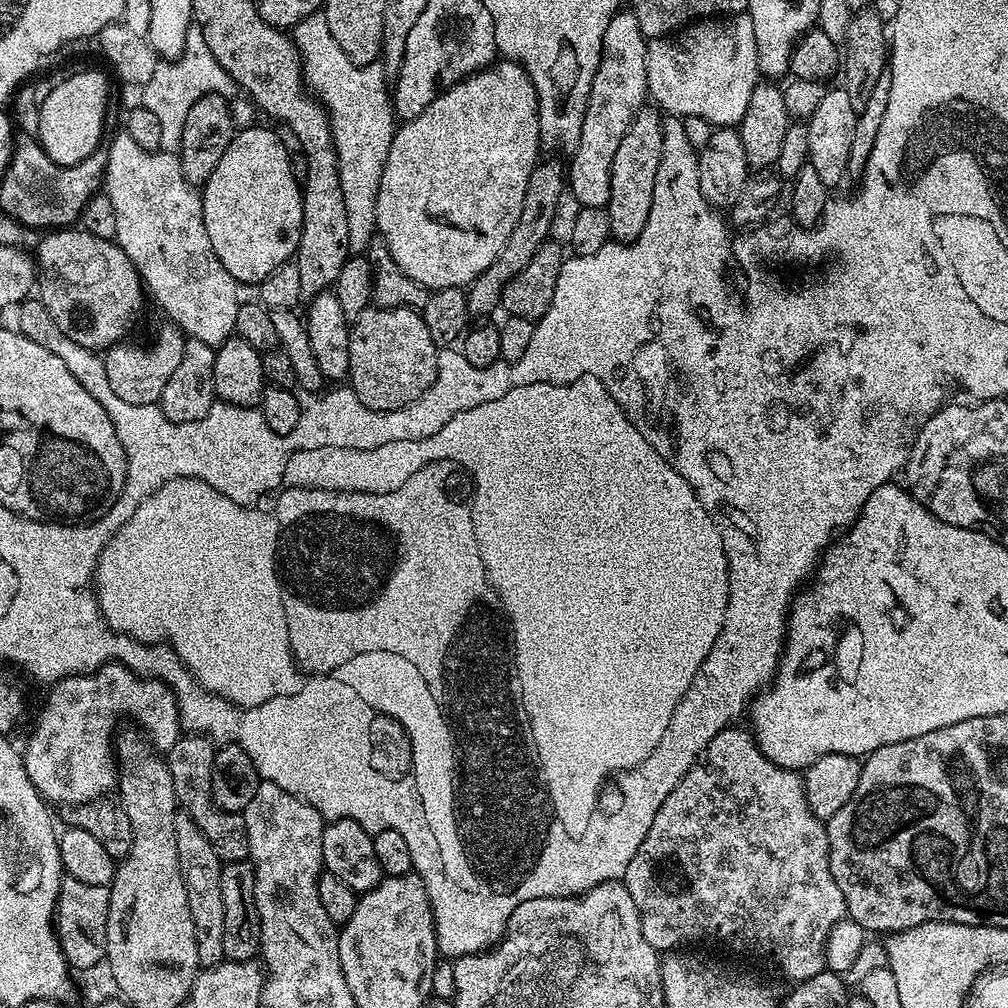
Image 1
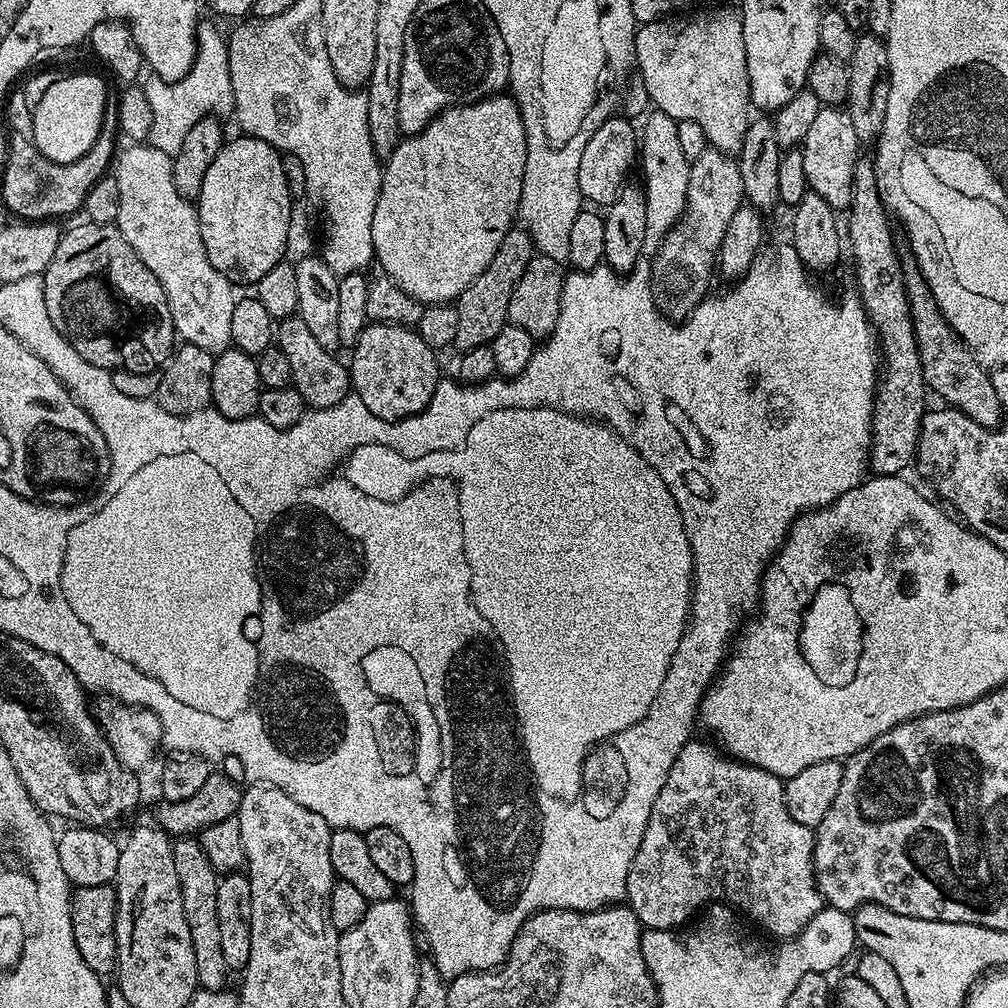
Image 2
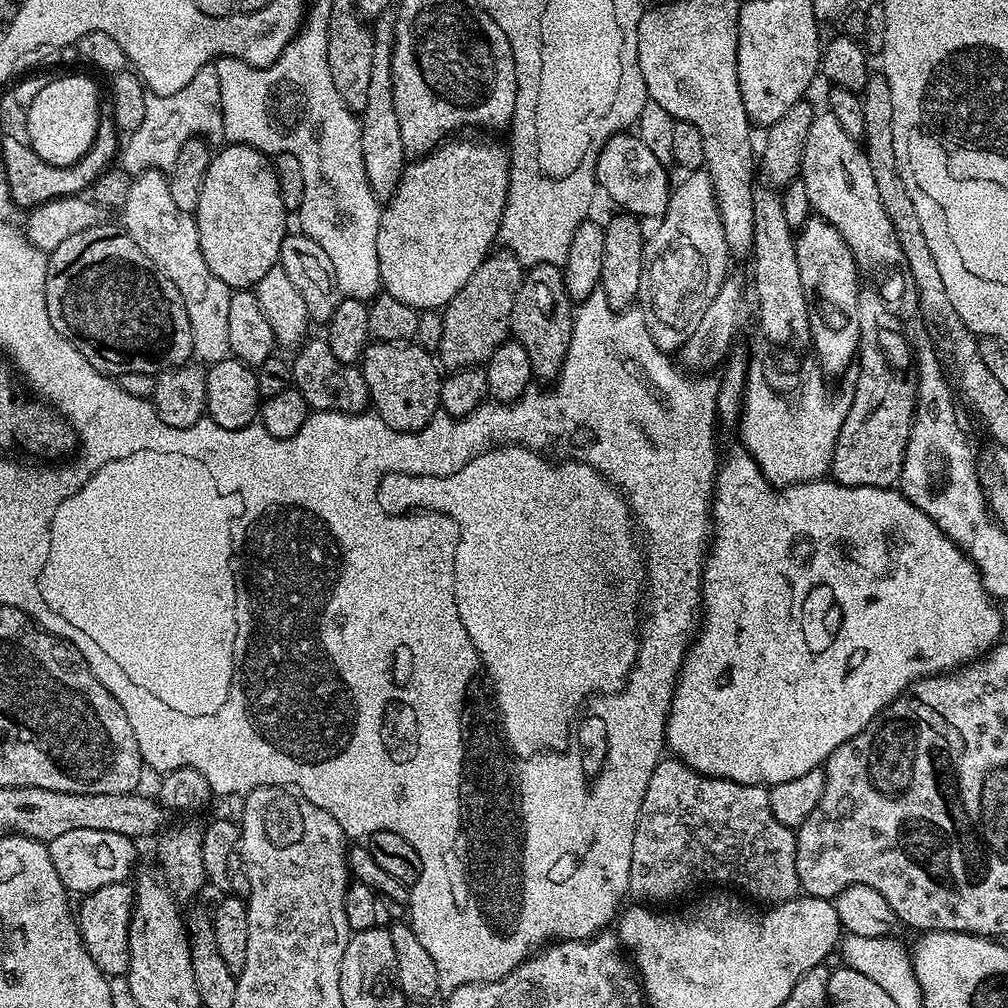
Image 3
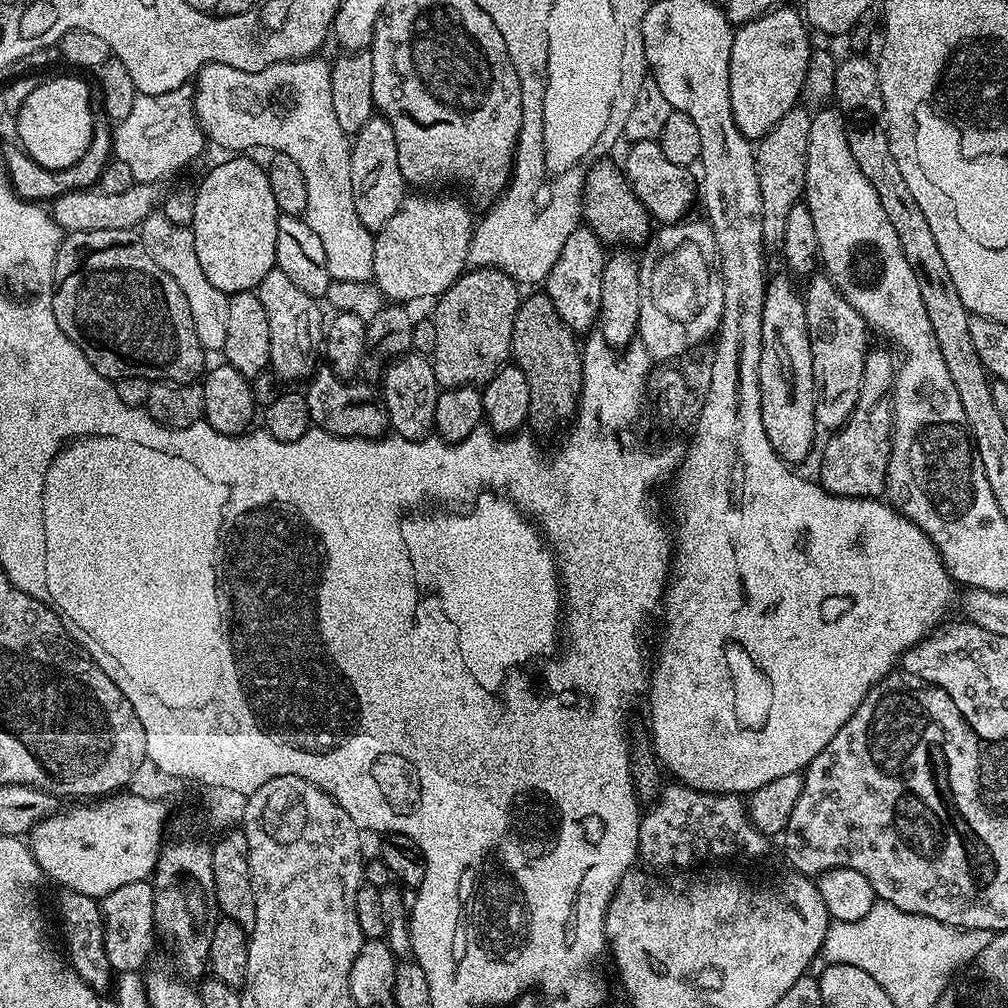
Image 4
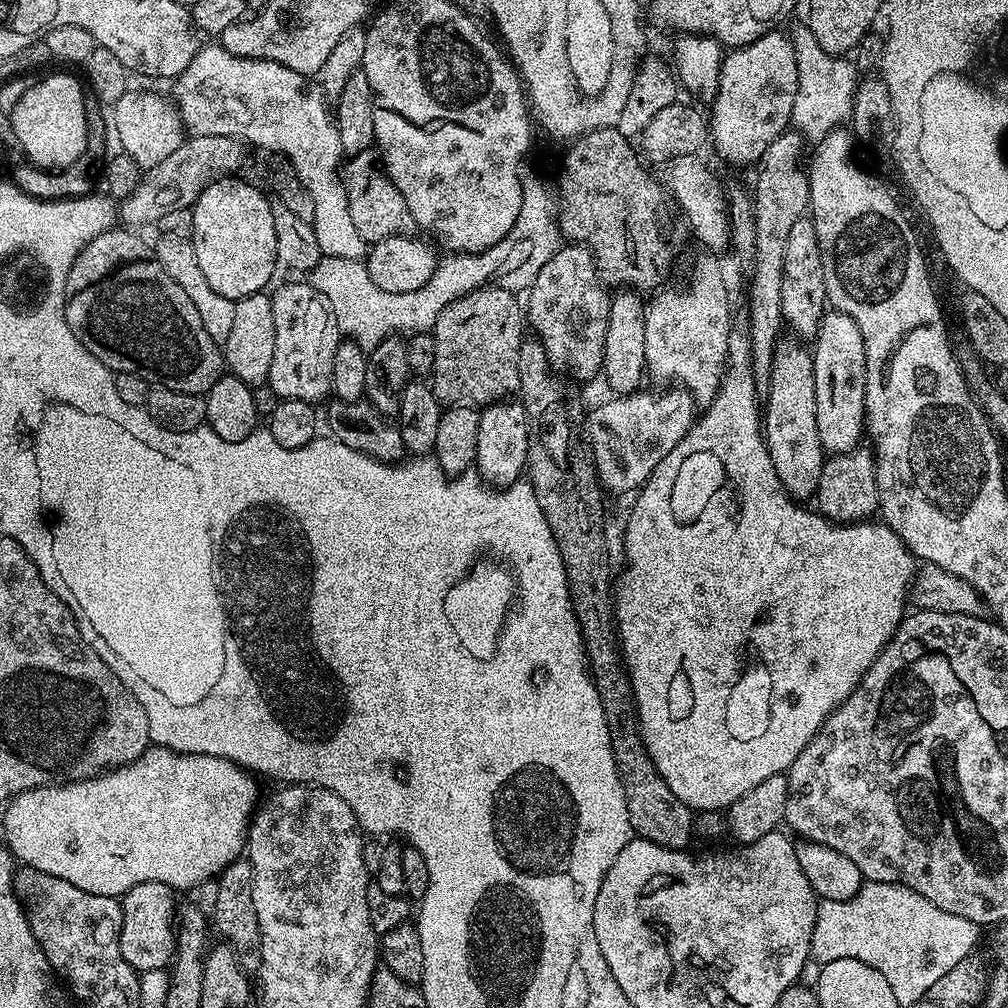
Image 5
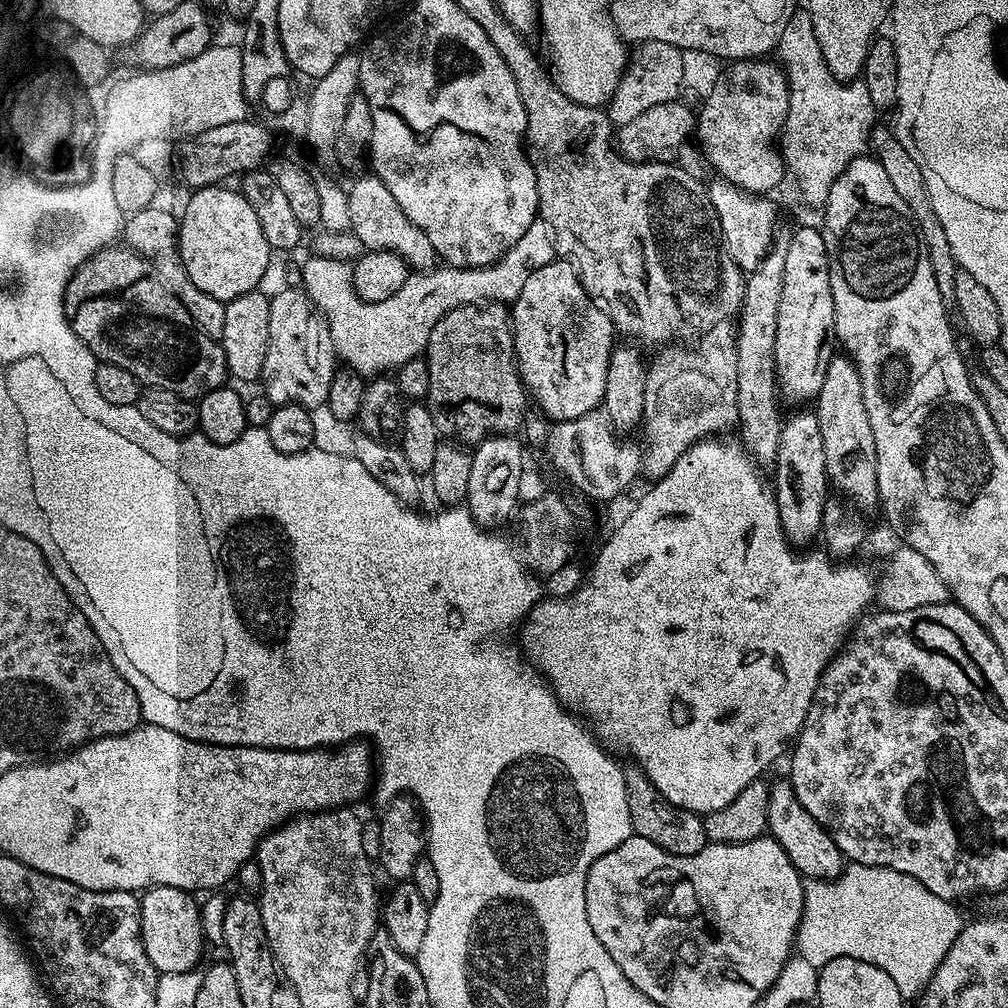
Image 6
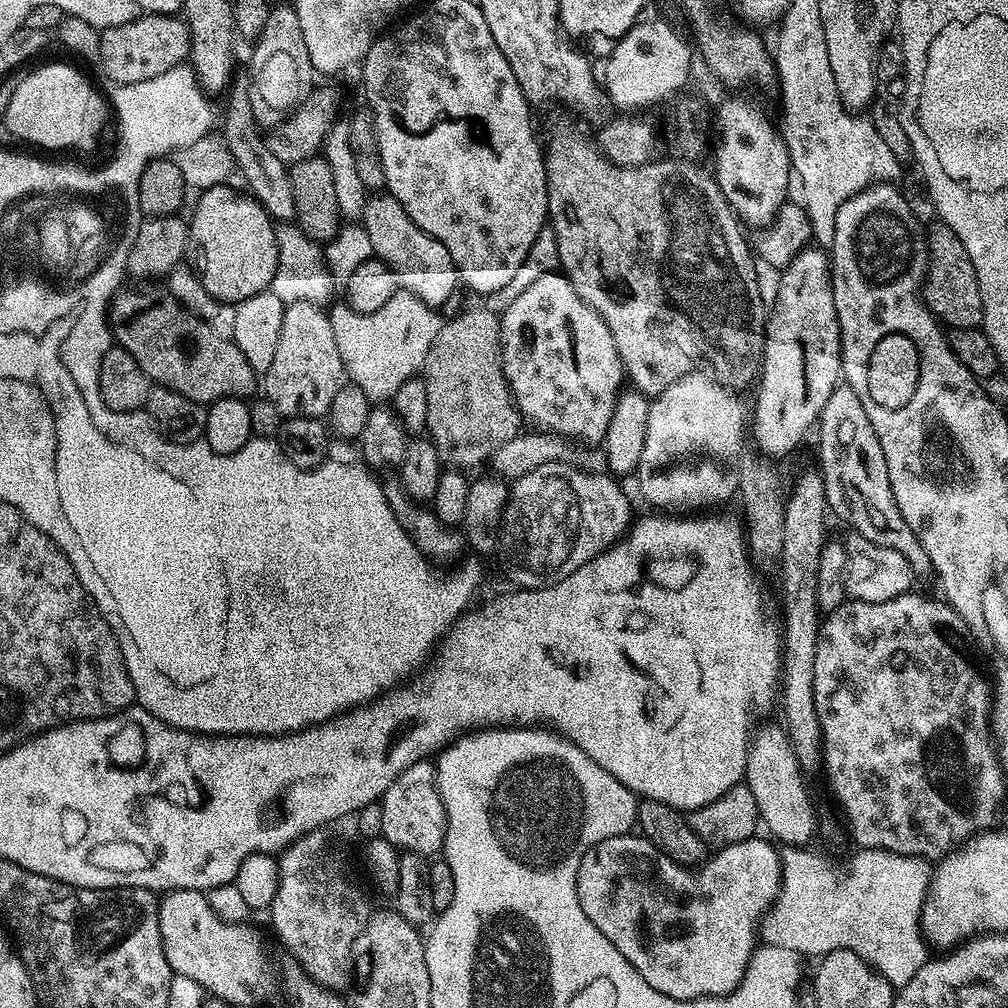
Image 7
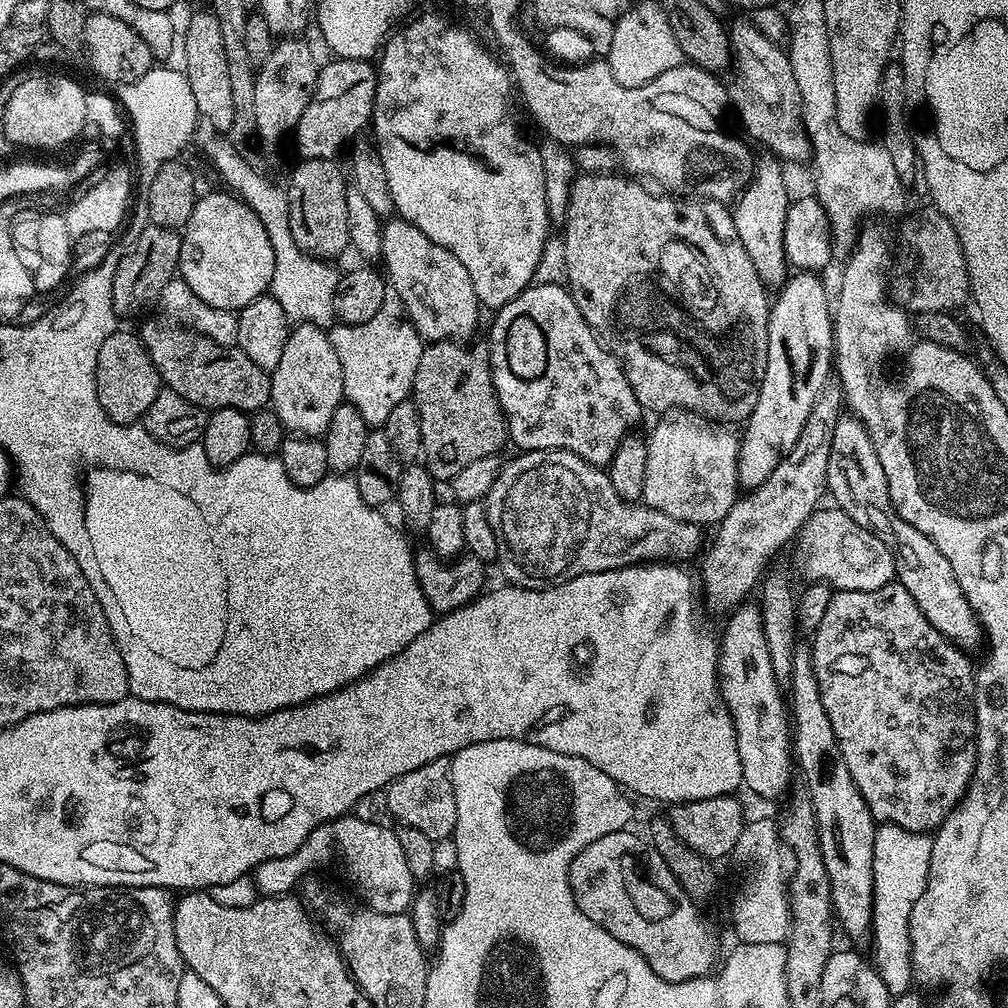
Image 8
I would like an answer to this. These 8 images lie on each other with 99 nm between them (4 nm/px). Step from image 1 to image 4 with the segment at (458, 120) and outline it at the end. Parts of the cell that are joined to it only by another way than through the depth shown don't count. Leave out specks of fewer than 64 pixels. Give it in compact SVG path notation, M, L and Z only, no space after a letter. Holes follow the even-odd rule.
M436 194L405 195L398 214L394 214L394 218L375 233L372 280L389 301L424 300L427 296L439 298L466 271L474 227L472 212L456 196L432 195Z

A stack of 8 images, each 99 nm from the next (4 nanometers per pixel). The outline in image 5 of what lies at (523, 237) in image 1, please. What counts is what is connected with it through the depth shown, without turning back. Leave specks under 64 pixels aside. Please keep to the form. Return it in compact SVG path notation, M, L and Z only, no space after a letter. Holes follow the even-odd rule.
M486 287L460 296L436 319L430 387L444 406L476 408L519 393L518 350L526 339L526 312L517 293Z

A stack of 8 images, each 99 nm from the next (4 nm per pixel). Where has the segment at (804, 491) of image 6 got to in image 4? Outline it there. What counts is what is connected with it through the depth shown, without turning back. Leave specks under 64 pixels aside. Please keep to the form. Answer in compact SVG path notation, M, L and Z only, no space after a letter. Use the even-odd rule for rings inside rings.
M773 275L766 286L766 298L762 306L762 358L758 362L758 382L760 383L760 397L762 398L762 426L766 438L770 438L770 446L783 458L785 464L797 466L812 452L812 443L816 440L818 425L816 423L816 379L814 378L814 358L810 358L810 330L806 326L806 310L801 289L796 289L797 281L791 275Z

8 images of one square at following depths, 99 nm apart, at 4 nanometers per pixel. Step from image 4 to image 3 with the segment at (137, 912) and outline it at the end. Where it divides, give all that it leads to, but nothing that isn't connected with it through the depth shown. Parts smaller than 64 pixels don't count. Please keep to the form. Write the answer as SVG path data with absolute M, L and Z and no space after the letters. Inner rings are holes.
M121 882L119 884L111 884L110 886L102 886L98 890L87 893L81 900L84 901L81 902L80 908L78 904L78 927L80 929L80 937L90 954L90 958L94 958L98 970L102 970L105 976L109 978L113 976L127 976L128 927L130 926L132 905L134 903L133 885L128 882Z

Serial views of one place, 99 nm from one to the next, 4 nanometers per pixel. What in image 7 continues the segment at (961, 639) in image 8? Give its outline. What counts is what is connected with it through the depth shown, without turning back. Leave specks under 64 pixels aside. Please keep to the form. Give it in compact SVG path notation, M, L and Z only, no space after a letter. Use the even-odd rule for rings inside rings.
M846 382L837 384L826 406L822 406L819 432L818 471L824 479L824 493L831 515L845 520L855 535L898 550L898 554L910 562L917 577L929 575L932 572L930 554L922 550L922 542L918 542L914 530L906 526L906 518L902 518L898 502L894 502L894 490L890 490L890 470L886 470L886 454L882 454L882 442L878 442L878 434L874 434L870 414L866 414L866 406L862 406L858 394L854 394Z

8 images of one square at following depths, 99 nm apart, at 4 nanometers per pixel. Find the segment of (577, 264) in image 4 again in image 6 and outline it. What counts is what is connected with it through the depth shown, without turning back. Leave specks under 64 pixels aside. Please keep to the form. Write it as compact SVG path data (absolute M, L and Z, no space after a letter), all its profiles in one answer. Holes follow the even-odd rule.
M554 258L546 266L542 266L542 270L534 270L534 274L530 274L530 278L526 282L526 286L522 286L522 294L518 294L518 298L513 300L510 305L512 314L512 333L514 334L514 346L516 347L516 365L520 368L520 379L524 381L525 389L537 404L539 411L543 413L549 421L559 422L562 420L573 420L574 418L582 418L582 414L590 414L597 411L604 403L604 395L606 394L606 368L610 366L610 354L614 347L614 329L612 319L608 317L607 312L597 301L589 296L588 291L582 286L580 275L576 273L576 266L571 260L561 260Z

